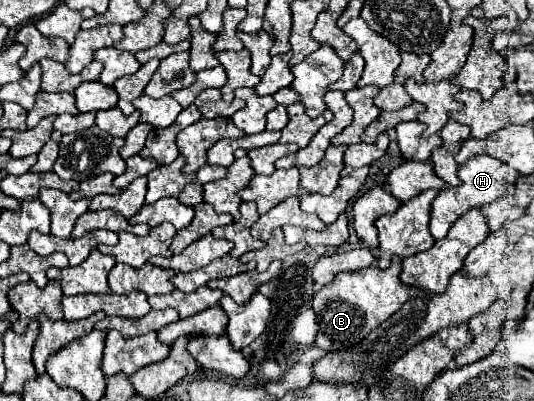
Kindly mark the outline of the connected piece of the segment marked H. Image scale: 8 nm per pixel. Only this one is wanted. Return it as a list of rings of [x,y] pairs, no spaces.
[[[486,154],[468,158],[468,160],[458,168],[458,174],[460,174],[462,184],[456,186],[456,188],[454,188],[454,186],[446,186],[444,190],[438,192],[438,196],[436,196],[434,202],[432,202],[430,234],[432,234],[436,240],[444,238],[444,236],[448,234],[450,226],[452,226],[466,210],[470,210],[470,208],[482,208],[484,204],[490,204],[490,202],[498,200],[498,198],[506,192],[506,188],[508,188],[510,184],[514,184],[514,180],[516,180],[516,172],[514,172],[508,164],[504,164],[504,162],[500,162],[500,160],[492,158],[492,156],[486,156]]]

